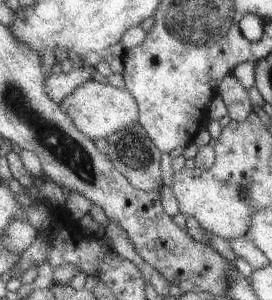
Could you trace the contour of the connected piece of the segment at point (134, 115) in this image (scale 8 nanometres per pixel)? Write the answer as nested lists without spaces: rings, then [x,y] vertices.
[[[90,79],[71,92],[61,104],[73,118],[76,126],[93,141],[98,138],[106,139],[113,132],[138,122],[140,118],[139,104],[134,94],[126,88],[118,88],[110,82],[103,84]]]

